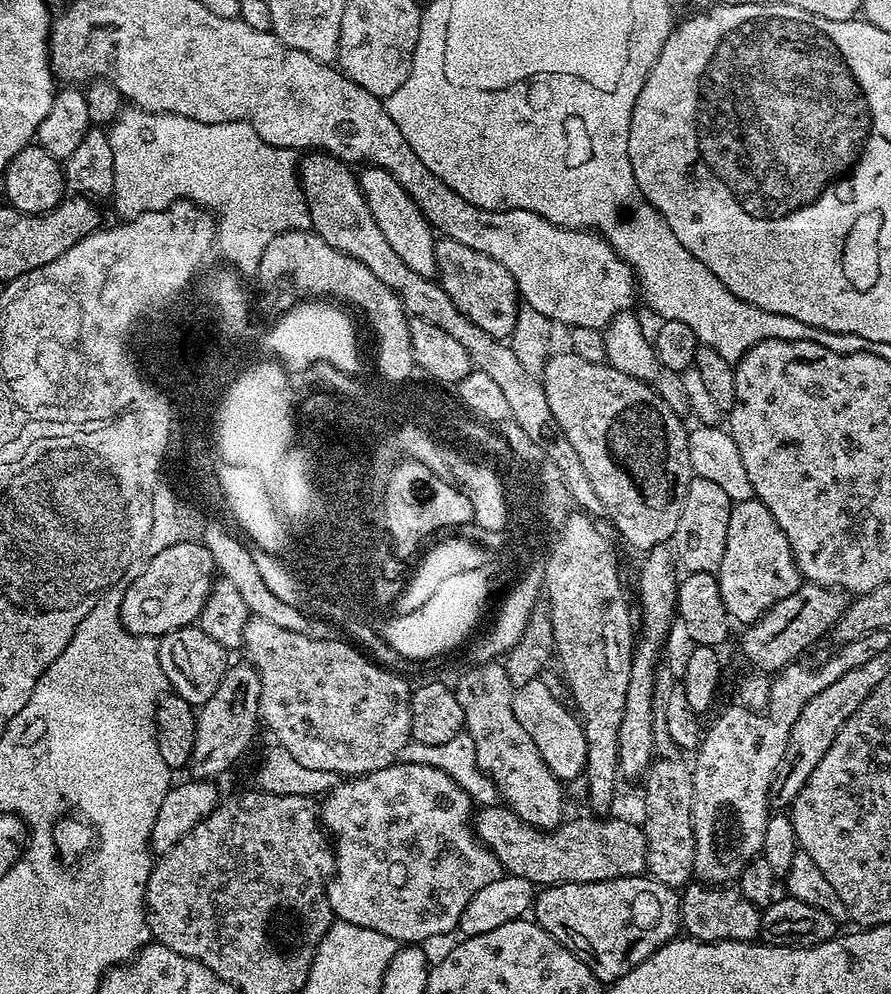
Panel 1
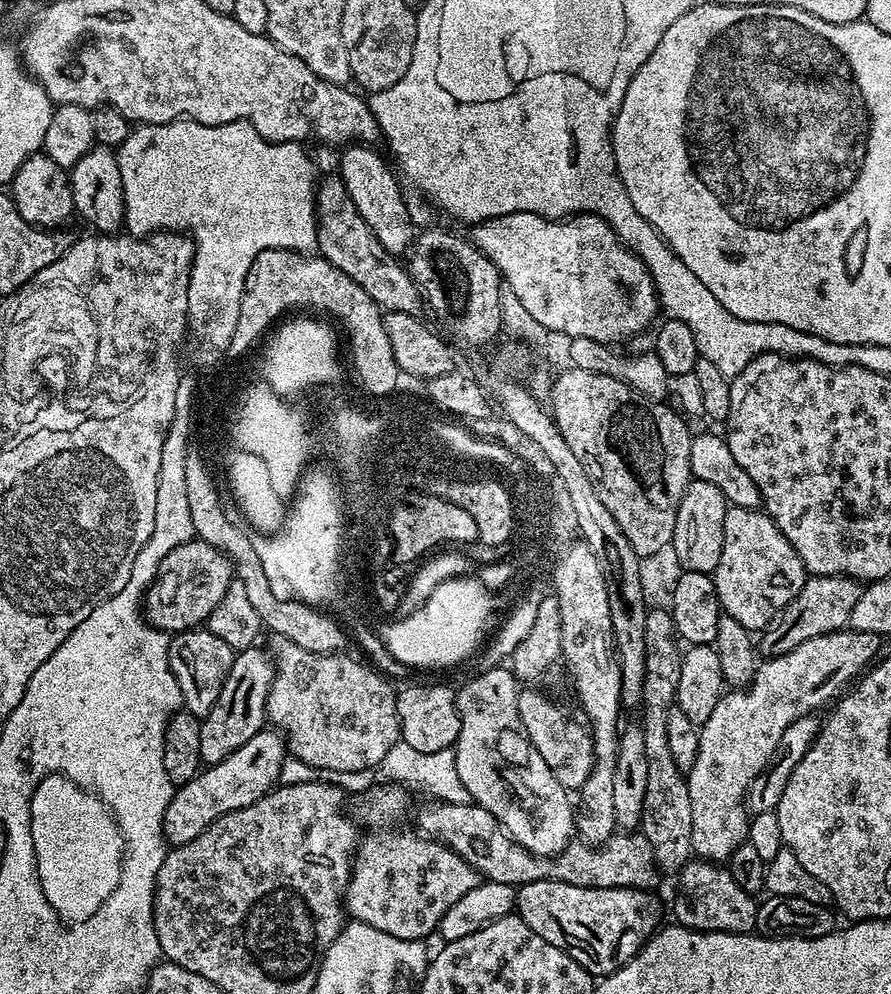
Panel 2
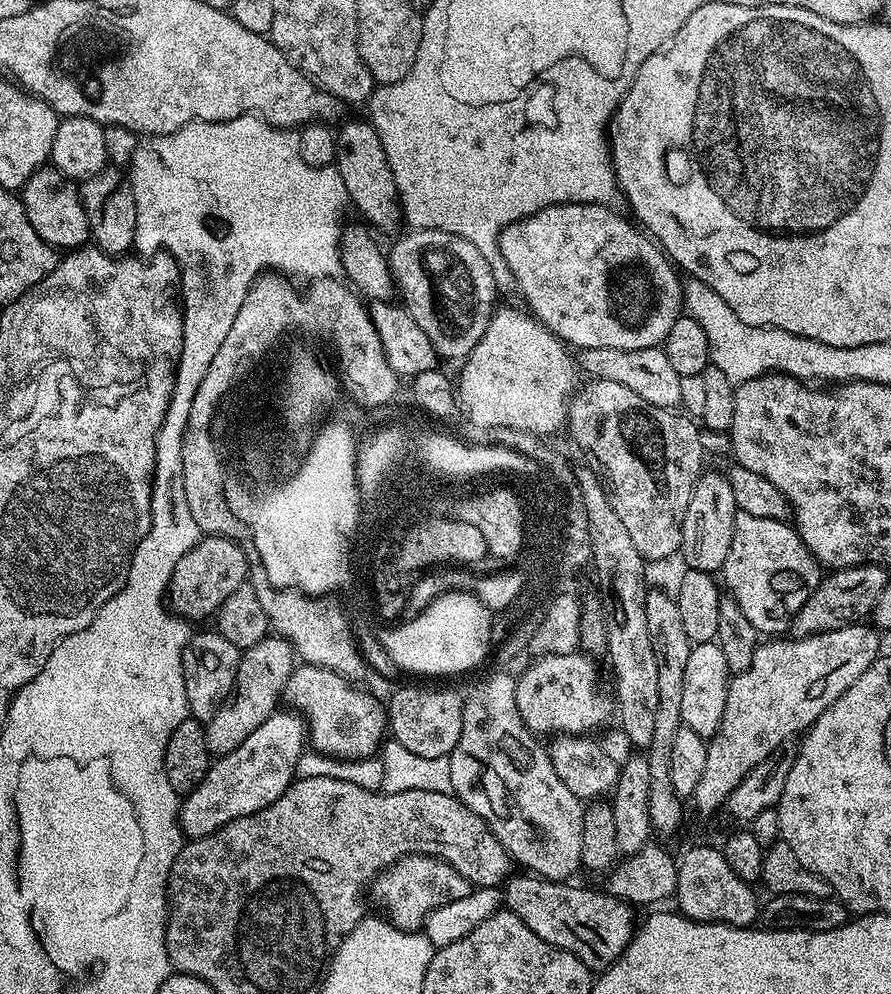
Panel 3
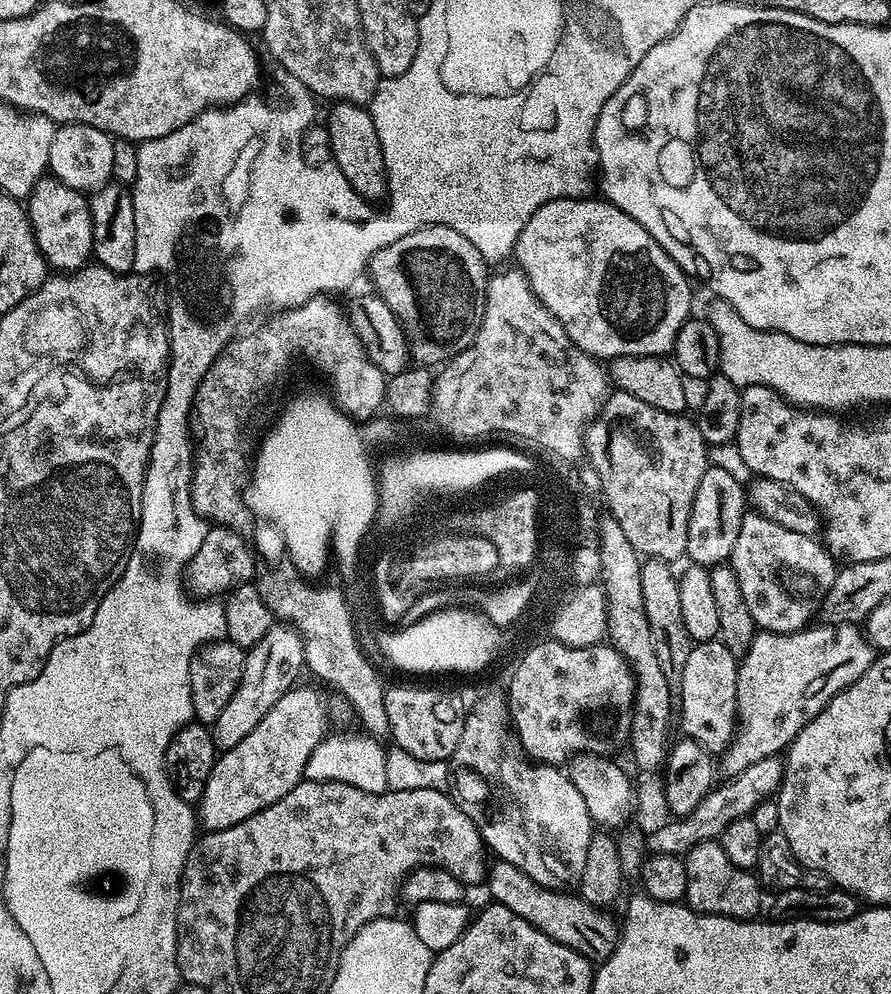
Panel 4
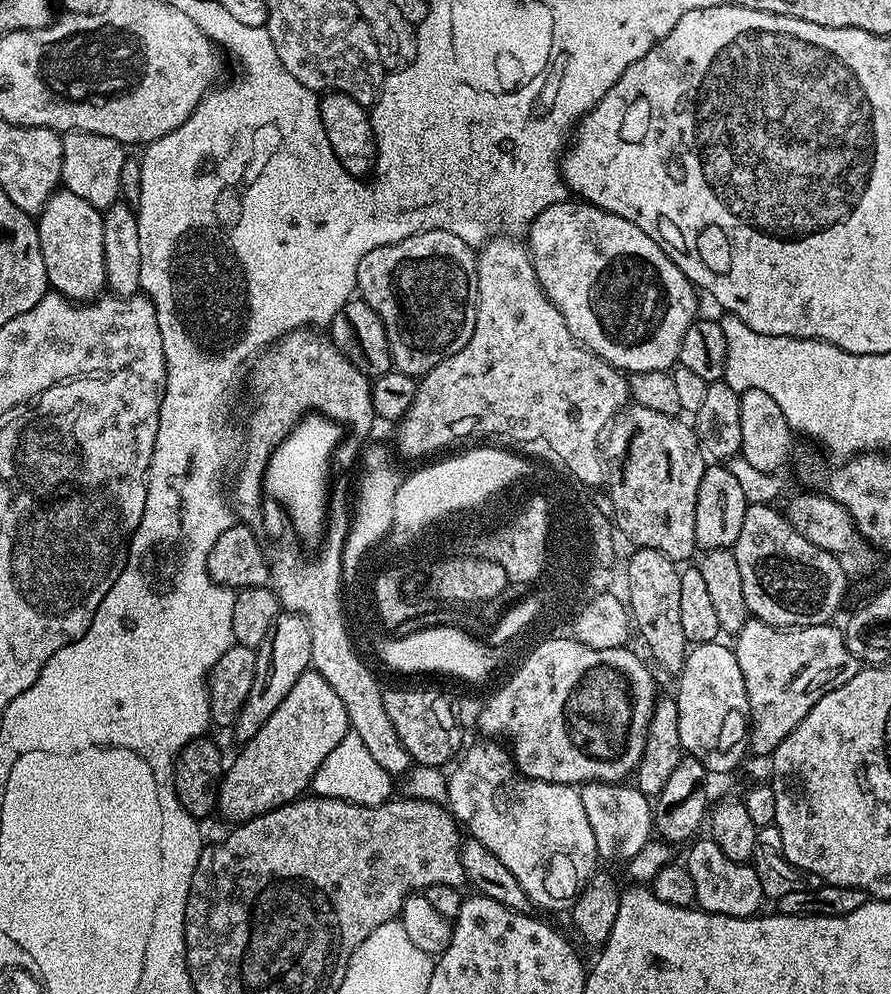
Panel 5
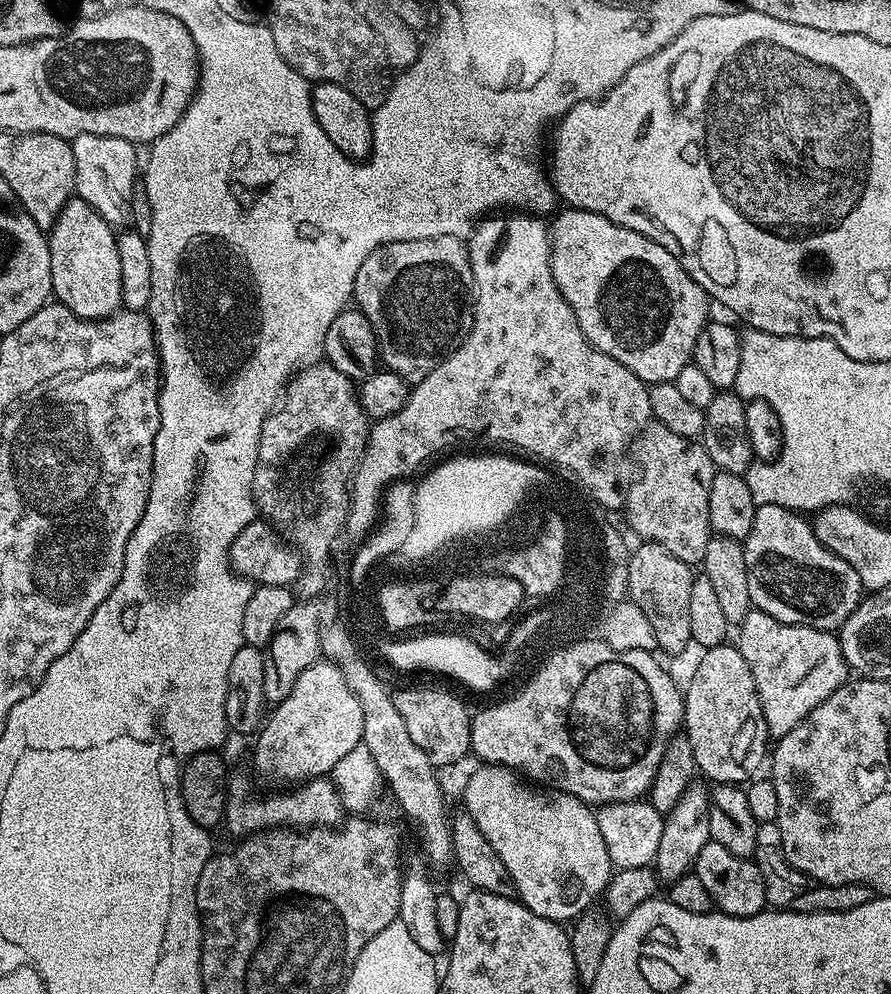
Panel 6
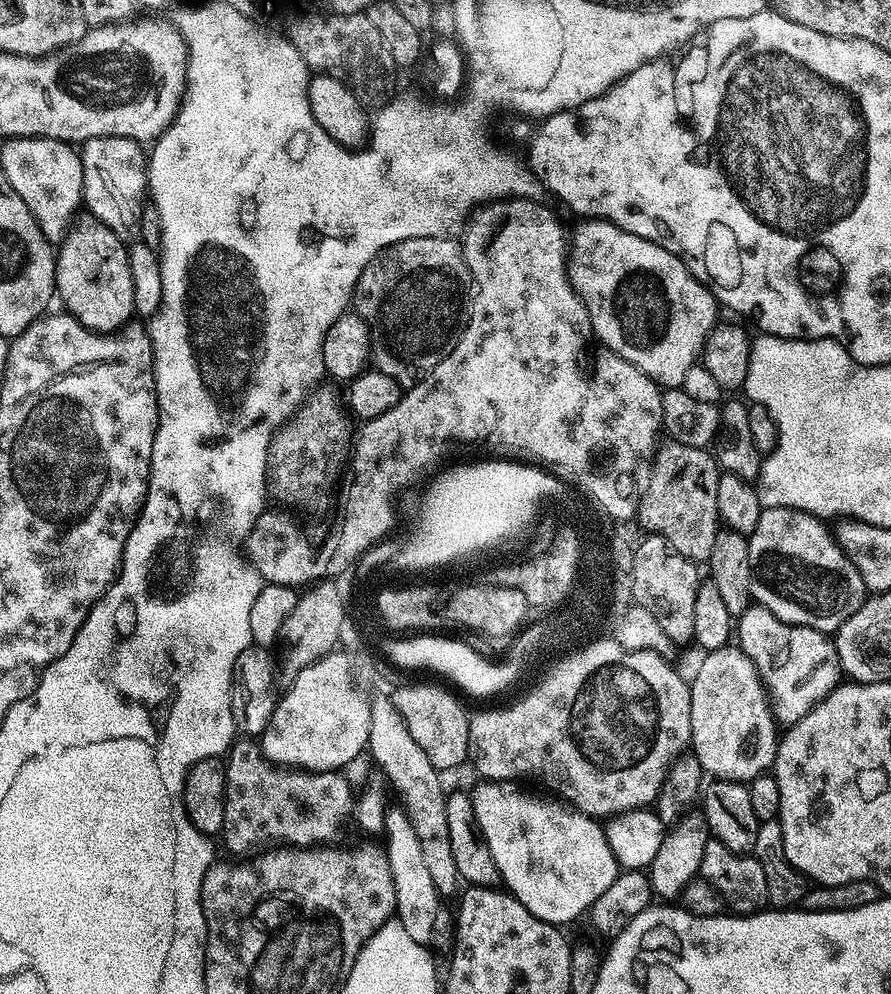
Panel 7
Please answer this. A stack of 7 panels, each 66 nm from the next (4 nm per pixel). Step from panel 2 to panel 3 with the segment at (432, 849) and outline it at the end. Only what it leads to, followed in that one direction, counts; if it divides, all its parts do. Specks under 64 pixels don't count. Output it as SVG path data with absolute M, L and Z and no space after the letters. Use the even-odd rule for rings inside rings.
M404 856L396 864L391 864L388 869L381 872L372 882L370 892L376 895L378 903L384 907L383 915L395 926L407 932L423 929L428 916L438 906L446 906L450 902L458 902L458 898L466 898L470 891L470 885L458 870L454 870L445 860L440 860L436 856Z

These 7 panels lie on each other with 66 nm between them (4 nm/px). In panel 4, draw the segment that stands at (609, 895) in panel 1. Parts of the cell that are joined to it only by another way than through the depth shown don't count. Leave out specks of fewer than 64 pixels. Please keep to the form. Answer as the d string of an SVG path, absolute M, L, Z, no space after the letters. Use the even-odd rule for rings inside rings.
M496 858L491 861L486 872L486 889L497 904L506 906L518 914L518 918L526 918L538 930L542 930L554 942L562 946L570 946L575 952L581 952L593 962L604 961L620 940L620 928L595 904L587 904L579 894L568 890L553 890L536 884L518 866L507 864L505 860Z

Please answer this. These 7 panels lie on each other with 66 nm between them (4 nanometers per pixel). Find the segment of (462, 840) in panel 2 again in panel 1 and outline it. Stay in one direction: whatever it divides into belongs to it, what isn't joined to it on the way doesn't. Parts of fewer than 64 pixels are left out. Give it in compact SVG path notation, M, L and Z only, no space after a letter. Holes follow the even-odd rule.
M484 806L475 813L474 831L476 839L494 853L507 875L526 878L533 886L593 884L599 880L645 875L646 838L643 827L639 823L631 824L628 820L604 820L608 818L587 815L581 820L565 819L558 827L545 830L522 822L522 818L518 818L518 814L514 814L506 806Z

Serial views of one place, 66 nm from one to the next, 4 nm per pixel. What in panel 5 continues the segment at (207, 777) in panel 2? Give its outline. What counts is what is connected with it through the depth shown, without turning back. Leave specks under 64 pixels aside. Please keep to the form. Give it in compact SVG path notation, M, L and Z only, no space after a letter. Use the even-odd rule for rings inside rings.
M313 670L303 672L298 682L290 686L290 694L282 698L278 710L274 710L274 714L266 718L266 722L252 735L252 739L243 745L244 749L237 754L236 761L227 765L224 779L220 781L219 815L224 815L231 822L243 822L297 799L303 793L300 791L313 783L322 762L349 731L346 706L334 692L334 687L330 686L321 673Z

